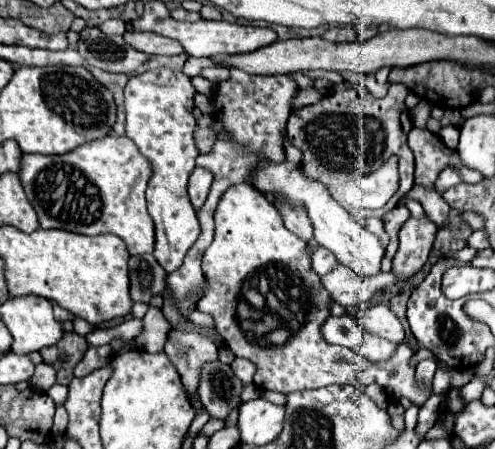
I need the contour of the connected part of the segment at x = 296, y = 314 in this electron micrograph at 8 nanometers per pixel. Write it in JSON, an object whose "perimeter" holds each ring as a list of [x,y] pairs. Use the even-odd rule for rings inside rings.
{"perimeter":[[[233,185],[221,197],[215,211],[215,239],[203,253],[203,275],[207,279],[207,291],[199,301],[199,311],[213,315],[223,343],[233,351],[235,357],[249,359],[257,367],[253,383],[259,389],[281,391],[289,395],[293,391],[327,387],[333,383],[353,385],[359,389],[369,383],[377,383],[385,389],[389,399],[399,401],[401,397],[407,397],[419,405],[423,405],[433,395],[431,391],[421,391],[415,385],[415,369],[409,365],[413,351],[409,345],[401,343],[391,359],[373,363],[347,347],[331,345],[325,341],[321,335],[321,323],[331,315],[329,307],[333,299],[323,289],[321,277],[311,267],[307,243],[283,225],[279,211],[275,211],[275,207],[267,203],[265,195],[253,185]]]}

